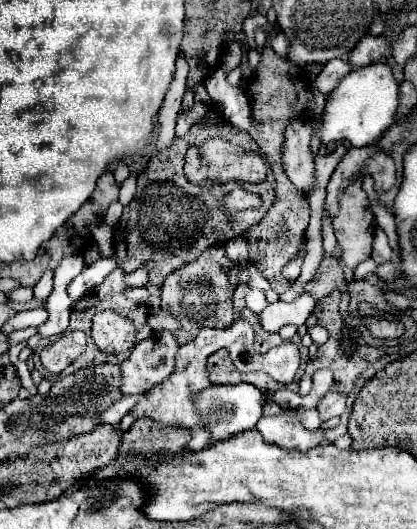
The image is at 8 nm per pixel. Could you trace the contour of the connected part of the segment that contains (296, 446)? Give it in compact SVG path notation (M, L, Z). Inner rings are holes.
M286 410L280 416L262 416L256 424L256 430L264 436L266 442L276 444L284 450L308 450L322 442L324 430L310 432L300 424L296 410Z

